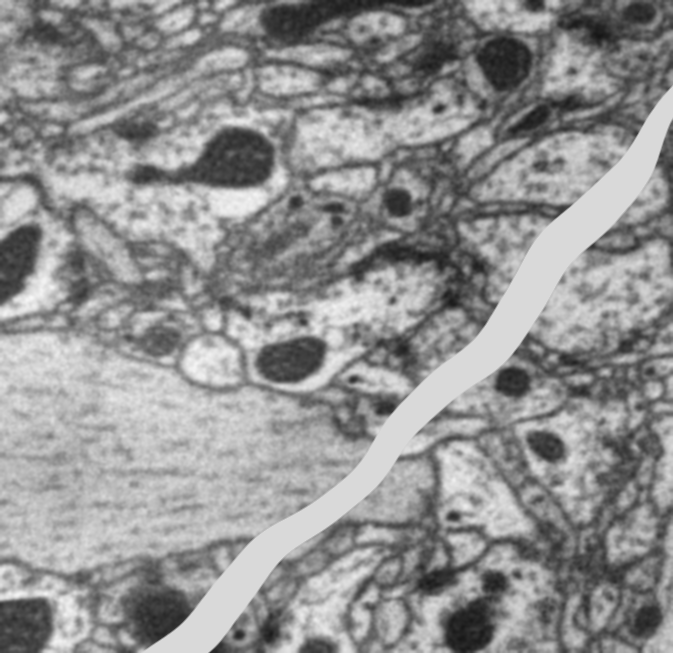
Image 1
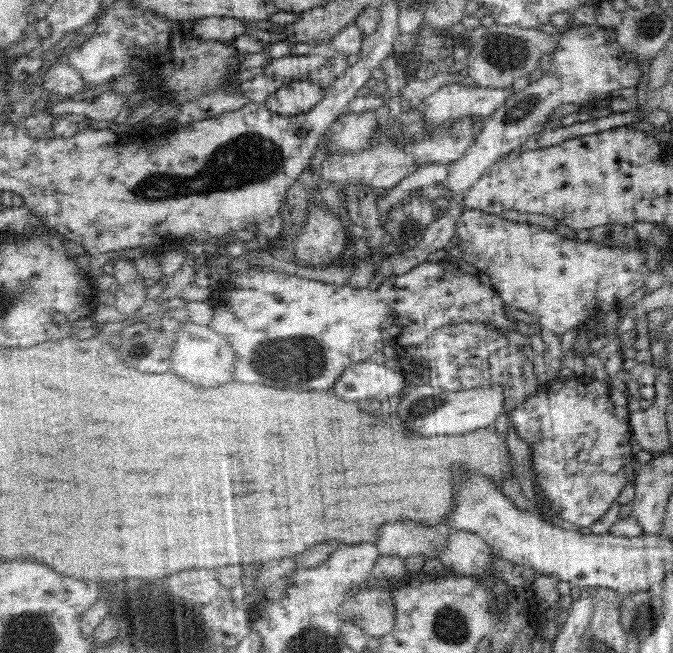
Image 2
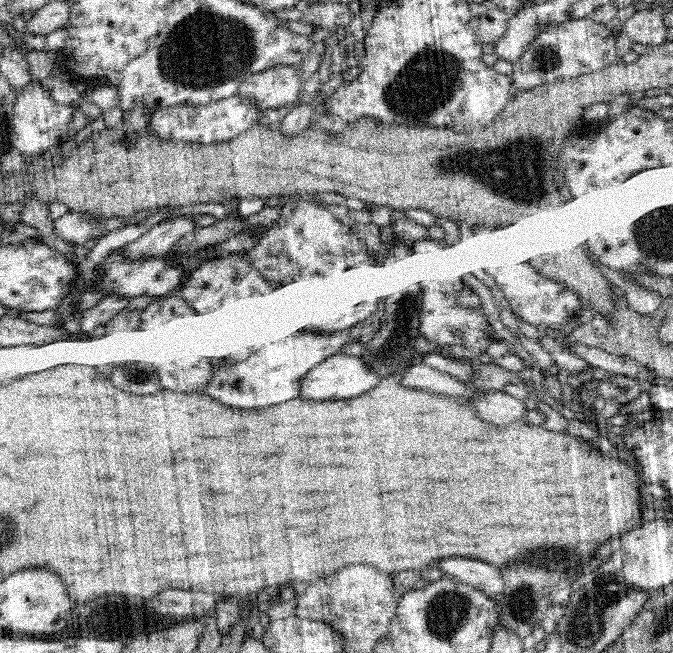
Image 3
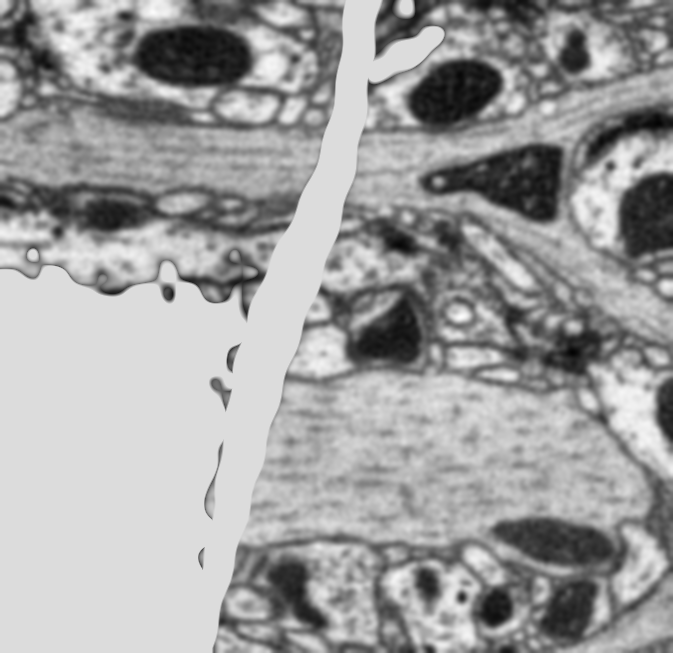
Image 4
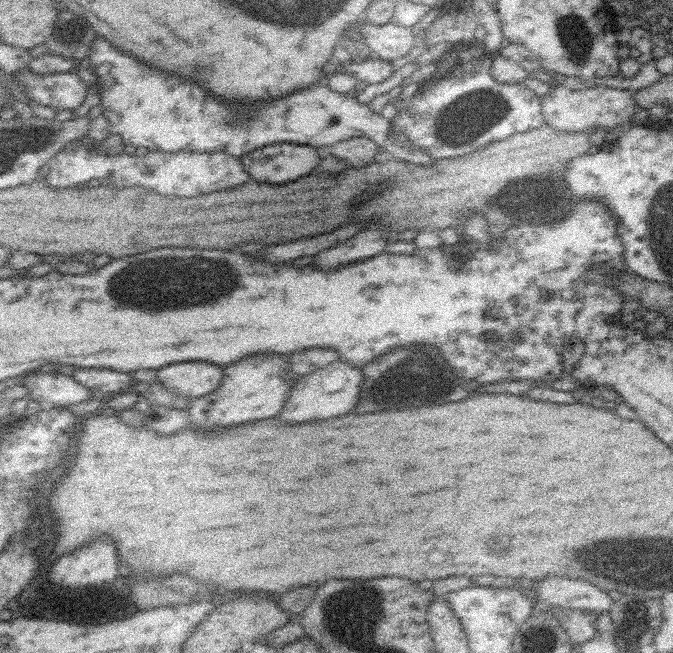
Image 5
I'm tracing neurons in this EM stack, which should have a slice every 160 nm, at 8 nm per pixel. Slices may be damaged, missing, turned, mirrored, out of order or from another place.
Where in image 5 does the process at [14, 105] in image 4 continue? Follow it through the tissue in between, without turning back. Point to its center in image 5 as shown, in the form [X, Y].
[181, 175]

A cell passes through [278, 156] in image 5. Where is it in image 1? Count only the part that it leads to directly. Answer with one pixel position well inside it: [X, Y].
[285, 80]

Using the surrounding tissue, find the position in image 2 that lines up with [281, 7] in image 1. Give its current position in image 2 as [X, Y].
[298, 23]

